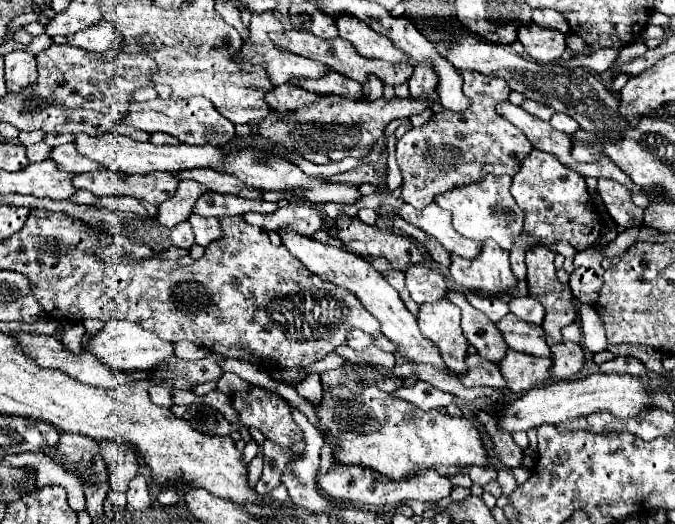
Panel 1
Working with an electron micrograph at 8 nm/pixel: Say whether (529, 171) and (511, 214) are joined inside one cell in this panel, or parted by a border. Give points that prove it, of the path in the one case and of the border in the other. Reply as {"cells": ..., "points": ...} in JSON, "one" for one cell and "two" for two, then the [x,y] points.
{"cells":"two","points":[[509,253],[515,239],[523,233],[525,222],[524,211],[518,206],[510,192],[513,177]]}

